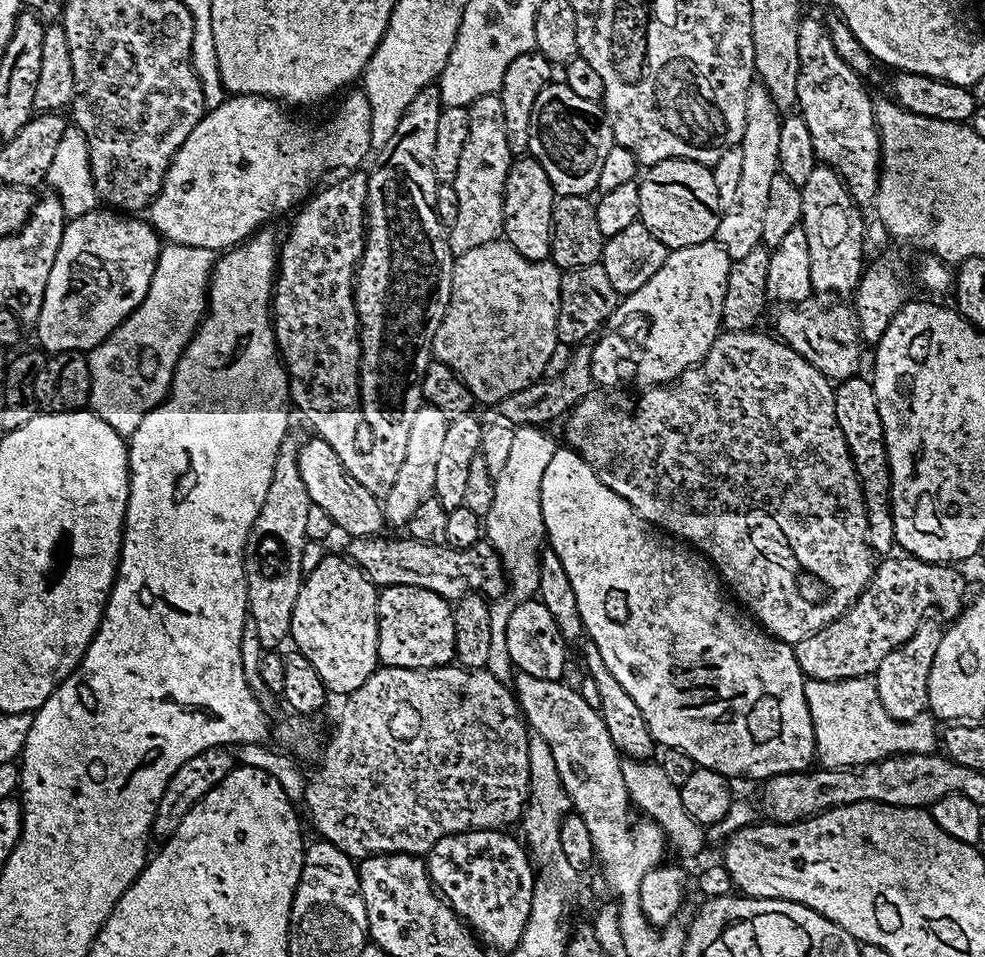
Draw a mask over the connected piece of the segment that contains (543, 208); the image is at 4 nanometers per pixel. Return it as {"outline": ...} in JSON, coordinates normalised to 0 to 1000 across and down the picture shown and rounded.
{"outline":[[[540,167],[523,177],[514,202],[514,251],[537,273],[552,274],[561,266],[562,231],[564,229],[565,197],[561,185]]]}

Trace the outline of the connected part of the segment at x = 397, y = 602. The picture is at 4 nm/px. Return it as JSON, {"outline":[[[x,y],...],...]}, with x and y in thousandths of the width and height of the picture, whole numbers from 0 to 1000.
{"outline":[[[396,612],[385,620],[385,693],[391,698],[450,698],[463,690],[463,646],[456,628],[424,612]]]}

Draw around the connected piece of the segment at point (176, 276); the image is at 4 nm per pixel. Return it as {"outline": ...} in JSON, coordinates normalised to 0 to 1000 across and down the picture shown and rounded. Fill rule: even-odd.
{"outline":[[[168,254],[162,263],[162,273],[158,276],[158,285],[154,288],[149,311],[105,359],[101,361],[99,368],[106,373],[102,377],[98,375],[95,380],[95,429],[109,443],[116,445],[118,451],[137,451],[142,439],[171,417],[187,365],[194,358],[199,344],[204,341],[209,330],[209,323],[213,318],[213,294],[220,276],[220,264],[214,259]]]}

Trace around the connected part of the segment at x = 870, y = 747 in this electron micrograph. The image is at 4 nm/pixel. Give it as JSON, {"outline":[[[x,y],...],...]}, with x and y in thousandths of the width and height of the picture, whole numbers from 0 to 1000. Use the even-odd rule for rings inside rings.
{"outline":[[[884,710],[827,712],[822,719],[822,739],[835,766],[835,777],[841,781],[842,799],[872,800],[903,788],[943,785],[941,767],[926,765],[925,755],[908,752]]]}

